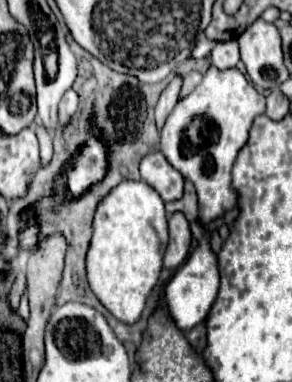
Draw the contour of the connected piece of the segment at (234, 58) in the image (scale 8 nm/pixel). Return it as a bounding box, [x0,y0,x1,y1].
[210,40,240,70]

